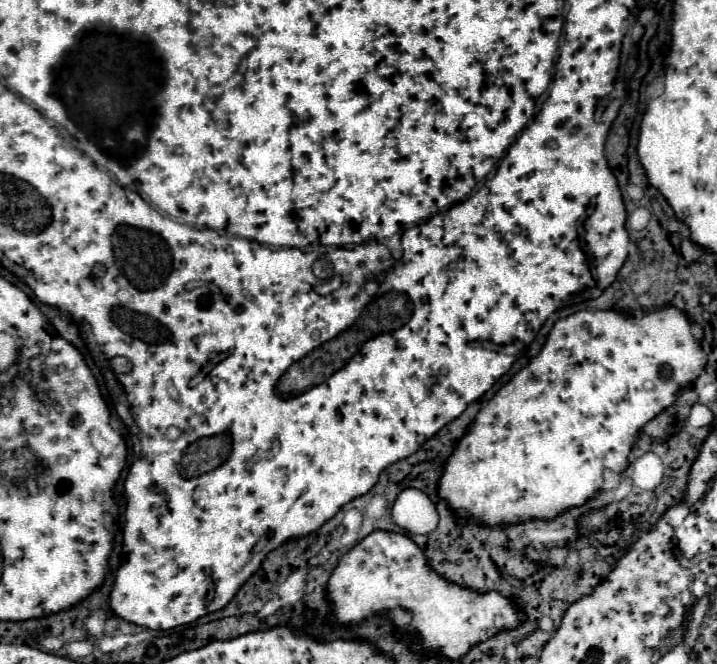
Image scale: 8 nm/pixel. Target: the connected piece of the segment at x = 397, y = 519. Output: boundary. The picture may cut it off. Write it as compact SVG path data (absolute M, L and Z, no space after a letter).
M420 489L400 491L392 507L392 519L400 529L408 533L420 533L420 535L434 531L438 525L436 505Z

